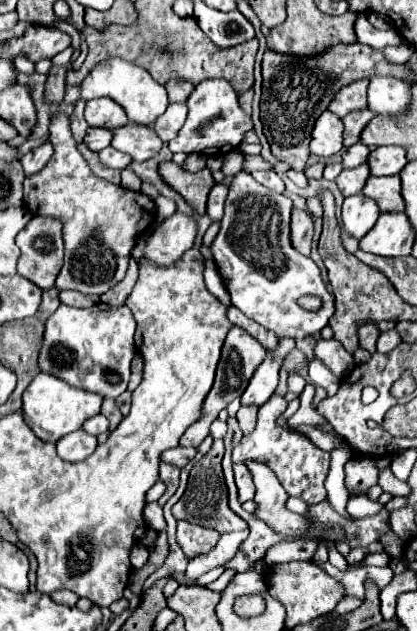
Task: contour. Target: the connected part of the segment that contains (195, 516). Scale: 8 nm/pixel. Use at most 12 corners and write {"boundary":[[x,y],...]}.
{"boundary":[[223,441],[191,469],[177,521],[221,535],[247,529],[229,507]]}

